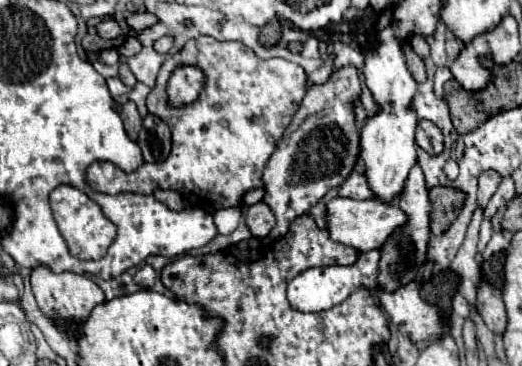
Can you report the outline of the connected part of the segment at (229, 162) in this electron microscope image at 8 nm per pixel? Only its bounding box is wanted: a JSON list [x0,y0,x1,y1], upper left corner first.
[85,36,307,214]

